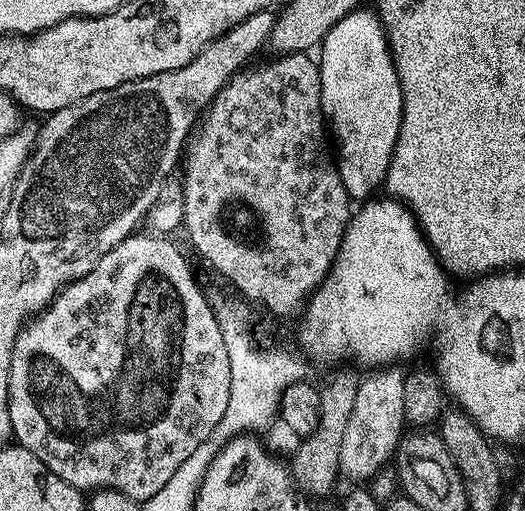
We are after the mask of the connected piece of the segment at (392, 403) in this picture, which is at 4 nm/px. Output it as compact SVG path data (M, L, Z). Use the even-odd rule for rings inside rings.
M380 374L357 383L354 410L350 414L350 422L346 422L346 434L342 434L340 476L343 479L368 480L379 474L380 467L388 459L389 463L397 455L405 431L404 379L402 374Z

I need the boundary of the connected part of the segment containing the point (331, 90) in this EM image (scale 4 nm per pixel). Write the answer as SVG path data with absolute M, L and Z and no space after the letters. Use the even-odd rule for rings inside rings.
M355 10L348 13L347 16L341 18L335 25L333 25L330 32L328 32L319 45L318 52L318 67L320 69L320 103L324 107L324 115L336 127L336 140L340 143L340 156L338 152L338 167L340 169L340 177L344 183L344 188L348 191L349 197L356 202L364 202L373 195L372 192L379 184L382 184L382 177L385 175L392 147L396 141L396 135L400 132L400 115L403 112L403 100L401 98L400 80L396 77L396 66L393 63L393 56L389 49L389 39L385 35L382 24L375 15L372 16L365 10Z

